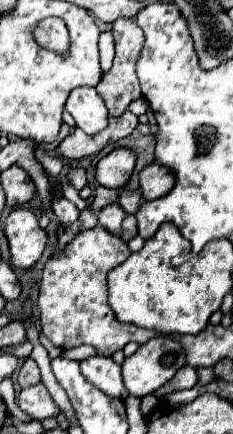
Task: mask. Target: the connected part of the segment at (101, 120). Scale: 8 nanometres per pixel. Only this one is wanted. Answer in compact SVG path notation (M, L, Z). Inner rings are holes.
M75 88L65 108L85 134L97 134L107 126L107 108L95 88Z

